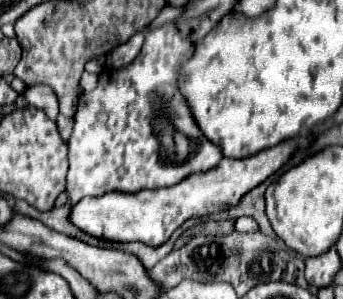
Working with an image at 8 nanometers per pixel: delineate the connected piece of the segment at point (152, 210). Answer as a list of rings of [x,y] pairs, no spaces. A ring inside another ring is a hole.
[[[293,138],[289,142],[283,142],[279,146],[273,146],[261,154],[249,156],[247,160],[233,160],[223,158],[217,168],[211,168],[209,172],[197,172],[187,176],[175,186],[169,188],[155,188],[155,190],[139,190],[135,194],[129,192],[109,192],[103,196],[87,196],[81,198],[71,208],[71,224],[79,230],[105,240],[115,242],[143,242],[149,246],[159,246],[171,238],[171,234],[189,218],[193,216],[207,216],[213,212],[219,212],[223,208],[235,206],[243,194],[247,194],[253,186],[267,180],[271,174],[275,174],[287,158],[297,150],[309,144],[307,138]]]

